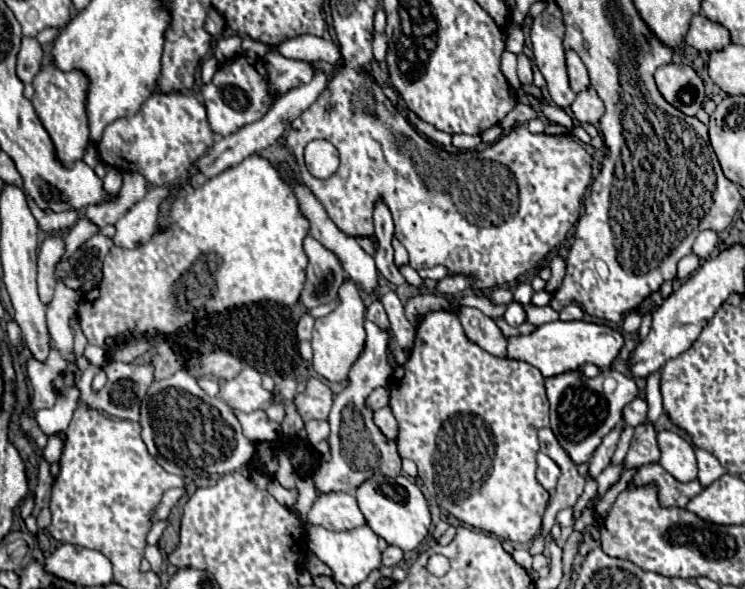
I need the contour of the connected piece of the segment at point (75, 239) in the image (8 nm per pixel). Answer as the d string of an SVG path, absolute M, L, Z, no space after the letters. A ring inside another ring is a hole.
M82 216L72 228L70 228L70 232L66 234L66 254L64 256L70 256L72 252L76 252L76 248L80 246L80 244L84 244L90 236L94 236L98 232L98 226L92 222L92 220L88 220L86 216Z

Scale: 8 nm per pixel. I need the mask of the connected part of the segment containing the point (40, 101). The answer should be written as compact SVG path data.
M52 64L42 66L42 70L34 76L34 98L32 106L50 134L50 140L54 144L54 154L58 162L66 168L72 168L74 162L82 160L86 146L88 146L88 118L86 118L86 88L88 78L74 70L74 72L60 72Z

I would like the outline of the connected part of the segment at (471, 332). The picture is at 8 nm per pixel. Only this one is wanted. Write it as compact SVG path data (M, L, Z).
M460 306L458 316L466 336L472 342L476 342L482 350L494 356L500 356L500 358L506 356L506 338L502 336L502 332L496 332L500 328L492 318L482 314L478 308L468 308L468 306Z

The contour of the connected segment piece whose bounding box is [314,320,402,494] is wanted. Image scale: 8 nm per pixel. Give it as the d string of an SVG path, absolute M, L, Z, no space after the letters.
M370 320L364 322L368 344L364 346L364 360L356 360L348 372L348 382L340 394L334 396L334 404L328 416L330 424L330 462L324 462L314 478L318 492L356 492L356 488L370 480L376 472L394 478L402 474L400 466L400 454L396 448L396 440L388 440L380 428L372 420L372 410L366 406L366 398L370 392L378 386L388 386L388 380L392 376L392 368L388 366L388 342L390 336L376 328Z

